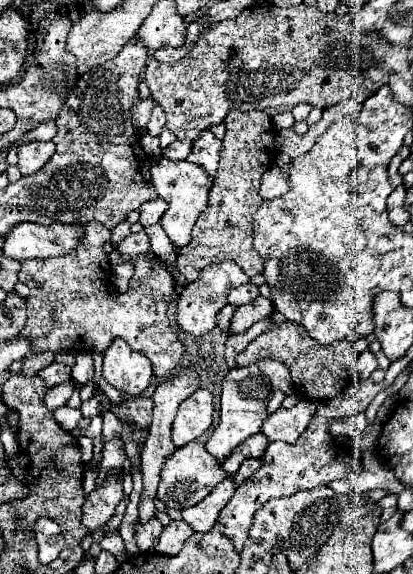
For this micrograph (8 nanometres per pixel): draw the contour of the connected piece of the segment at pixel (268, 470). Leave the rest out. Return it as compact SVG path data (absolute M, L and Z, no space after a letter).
M341 397L331 399L331 401L323 401L319 403L315 415L311 417L307 429L301 433L301 437L295 443L283 443L283 441L275 441L267 445L267 451L263 455L263 465L261 469L253 475L253 479L245 481L243 485L239 485L235 489L235 495L229 499L229 503L223 507L223 511L219 513L219 523L225 527L225 535L233 541L235 549L241 551L243 543L247 539L247 531L253 523L253 515L257 513L257 509L271 501L271 499L281 499L281 497L289 497L297 491L309 491L315 489L319 485L329 485L331 481L343 479L349 475L351 471L351 459L353 459L353 471L361 471L361 449L355 447L355 457L353 457L353 447L345 447L345 445L335 445L333 435L329 433L329 425L333 419L347 415L343 405L341 405Z

